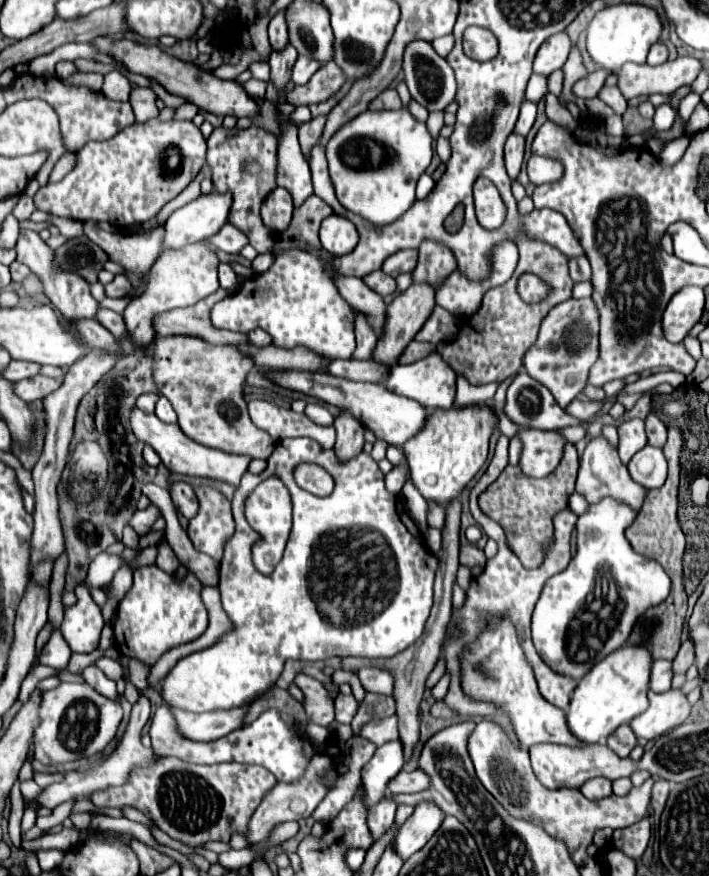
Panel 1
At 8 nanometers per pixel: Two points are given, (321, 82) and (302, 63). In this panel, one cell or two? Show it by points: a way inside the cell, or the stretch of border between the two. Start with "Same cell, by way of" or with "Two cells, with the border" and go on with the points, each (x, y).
Two cells, with the border (296, 86), (302, 86), (308, 83), (308, 81), (314, 76), (314, 73), (318, 71), (321, 65)

